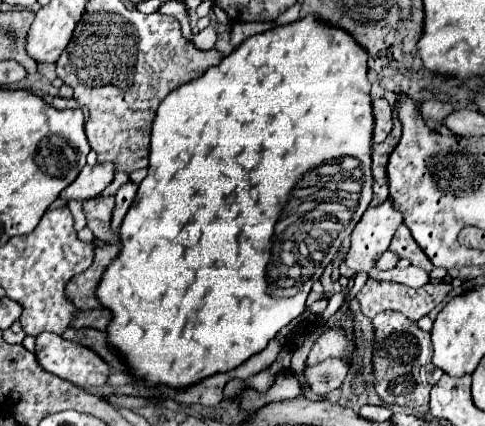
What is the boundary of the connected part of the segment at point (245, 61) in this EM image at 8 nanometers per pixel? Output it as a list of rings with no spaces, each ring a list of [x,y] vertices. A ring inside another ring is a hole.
[[[303,17],[295,23],[287,23],[269,29],[261,35],[245,39],[235,51],[231,51],[217,67],[209,67],[199,79],[193,79],[175,91],[171,91],[157,109],[157,117],[151,127],[151,149],[149,149],[149,173],[139,185],[137,197],[127,211],[121,225],[121,253],[103,273],[101,285],[97,287],[97,297],[103,307],[113,311],[113,319],[107,327],[109,343],[125,359],[129,371],[135,377],[145,379],[147,385],[165,383],[171,387],[189,387],[209,375],[231,371],[247,361],[251,355],[263,351],[267,343],[293,319],[305,311],[305,299],[313,283],[321,277],[323,269],[333,261],[343,239],[347,239],[353,227],[359,223],[361,215],[373,197],[373,175],[371,175],[371,147],[373,147],[373,103],[371,103],[371,81],[367,77],[367,53],[345,33],[345,29],[333,29],[333,25],[317,25],[313,17]],[[343,155],[351,155],[360,161],[364,182],[359,193],[339,191],[339,217],[327,213],[327,201],[315,205],[315,209],[303,213],[303,199],[295,199],[291,190],[311,169],[321,163],[337,162]],[[267,263],[277,265],[277,269],[267,269]],[[297,265],[301,275],[289,275],[289,269]]]

